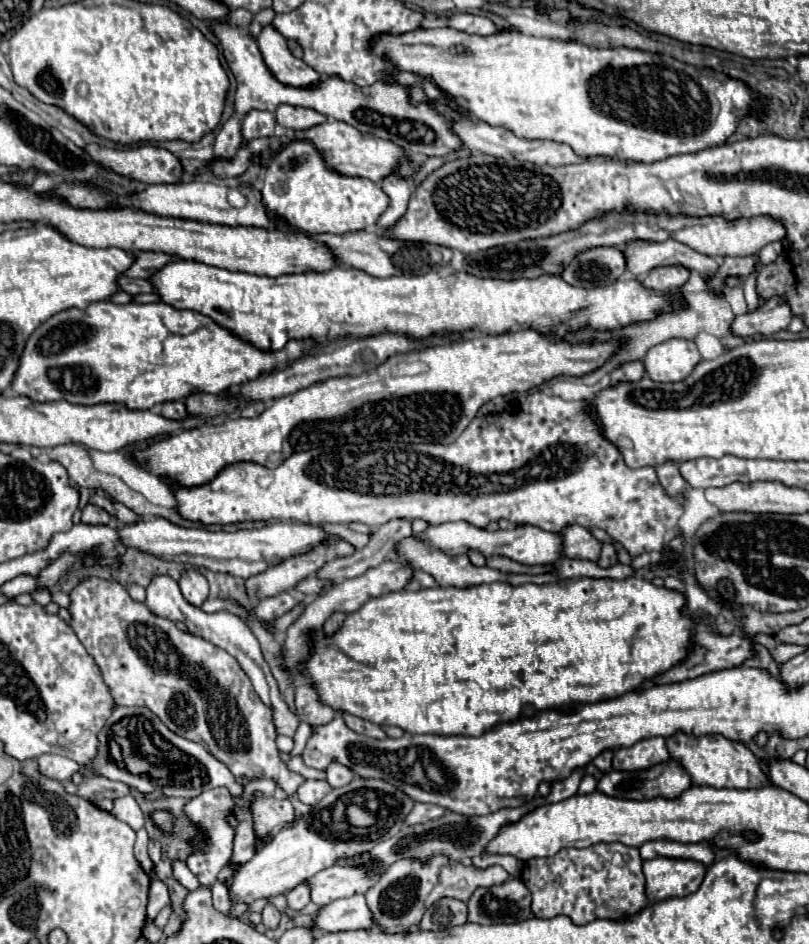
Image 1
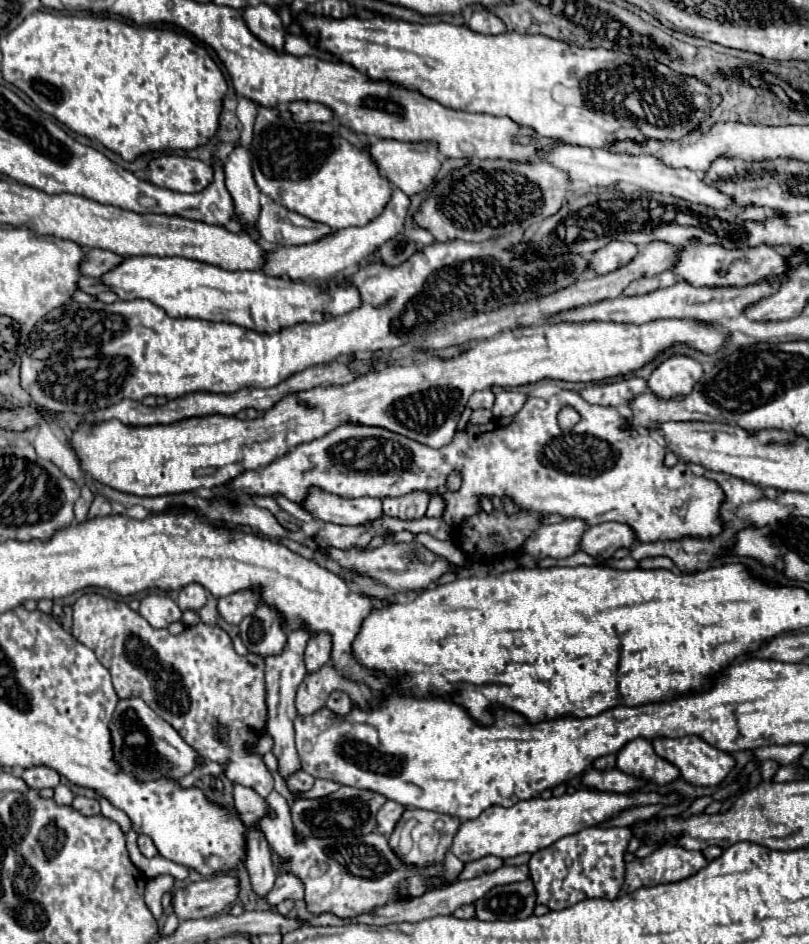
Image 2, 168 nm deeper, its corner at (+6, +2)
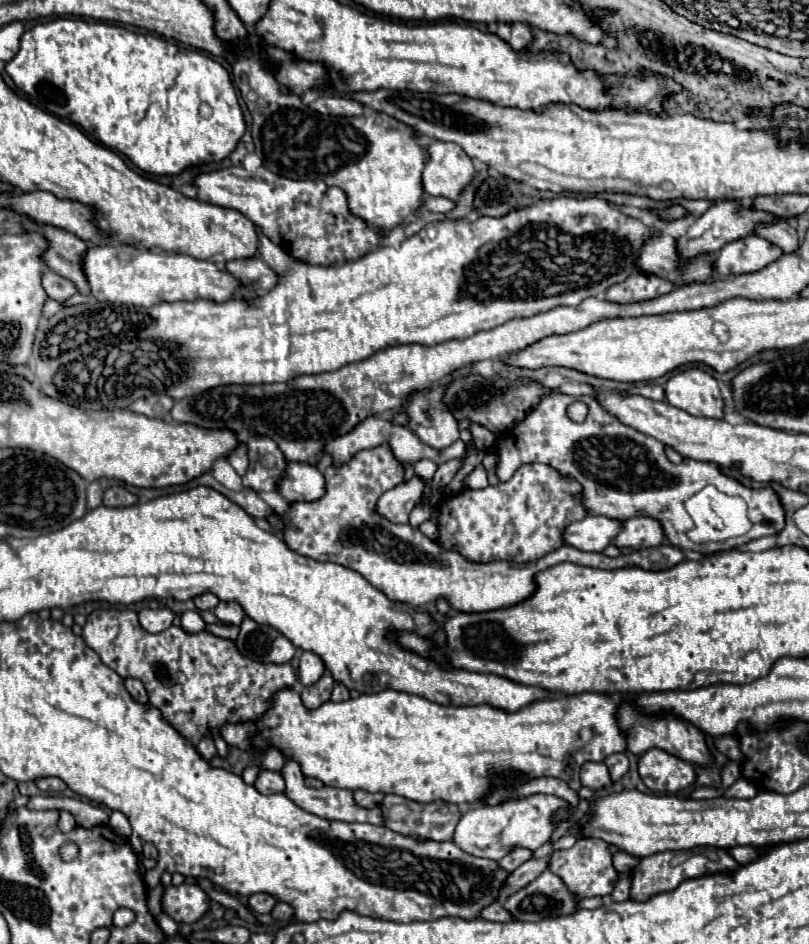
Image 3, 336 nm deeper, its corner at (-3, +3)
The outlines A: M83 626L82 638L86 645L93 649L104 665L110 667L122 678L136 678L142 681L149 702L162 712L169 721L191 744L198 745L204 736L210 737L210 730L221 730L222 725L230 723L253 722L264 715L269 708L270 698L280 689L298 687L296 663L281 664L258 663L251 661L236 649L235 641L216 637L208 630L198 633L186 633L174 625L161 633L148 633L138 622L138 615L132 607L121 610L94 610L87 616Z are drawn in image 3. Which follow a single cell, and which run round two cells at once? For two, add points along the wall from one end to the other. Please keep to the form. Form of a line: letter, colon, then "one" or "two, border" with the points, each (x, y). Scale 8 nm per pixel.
A: one

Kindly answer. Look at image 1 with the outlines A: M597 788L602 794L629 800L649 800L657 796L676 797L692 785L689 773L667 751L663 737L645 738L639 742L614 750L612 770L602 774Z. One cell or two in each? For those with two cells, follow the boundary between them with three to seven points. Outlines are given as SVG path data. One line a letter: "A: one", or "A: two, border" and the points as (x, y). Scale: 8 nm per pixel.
A: two, border (670, 757), (667, 761), (657, 763), (646, 769), (612, 769)

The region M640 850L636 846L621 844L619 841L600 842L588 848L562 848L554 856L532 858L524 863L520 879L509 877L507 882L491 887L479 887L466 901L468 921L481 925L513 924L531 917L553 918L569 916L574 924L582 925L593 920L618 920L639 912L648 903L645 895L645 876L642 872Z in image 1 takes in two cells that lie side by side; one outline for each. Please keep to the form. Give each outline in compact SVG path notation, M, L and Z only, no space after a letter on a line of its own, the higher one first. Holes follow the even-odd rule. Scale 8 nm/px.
M619 841L600 842L588 848L562 848L554 856L524 863L520 880L531 891L532 915L537 918L569 916L574 924L593 920L618 920L639 912L648 903L640 850Z
M509 877L507 882L491 887L479 887L466 901L468 921L481 925L513 924L533 917L531 891L520 879Z

